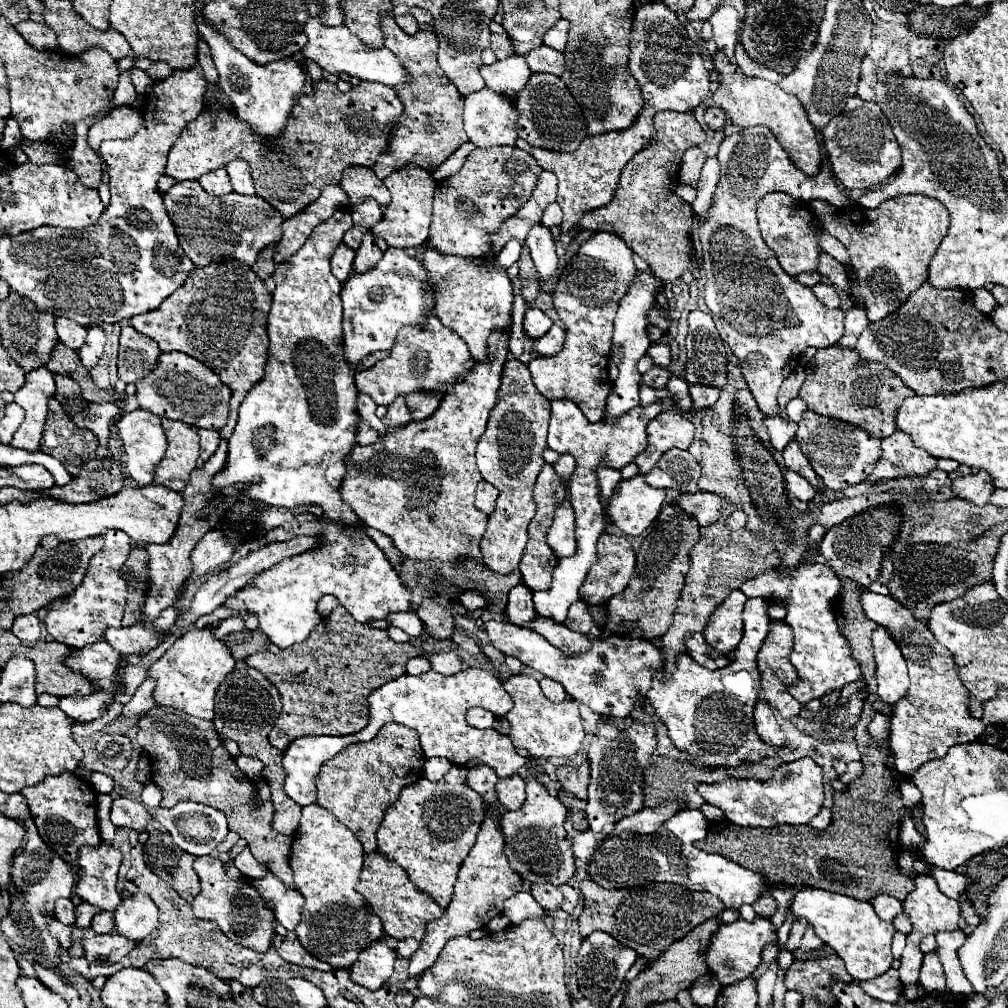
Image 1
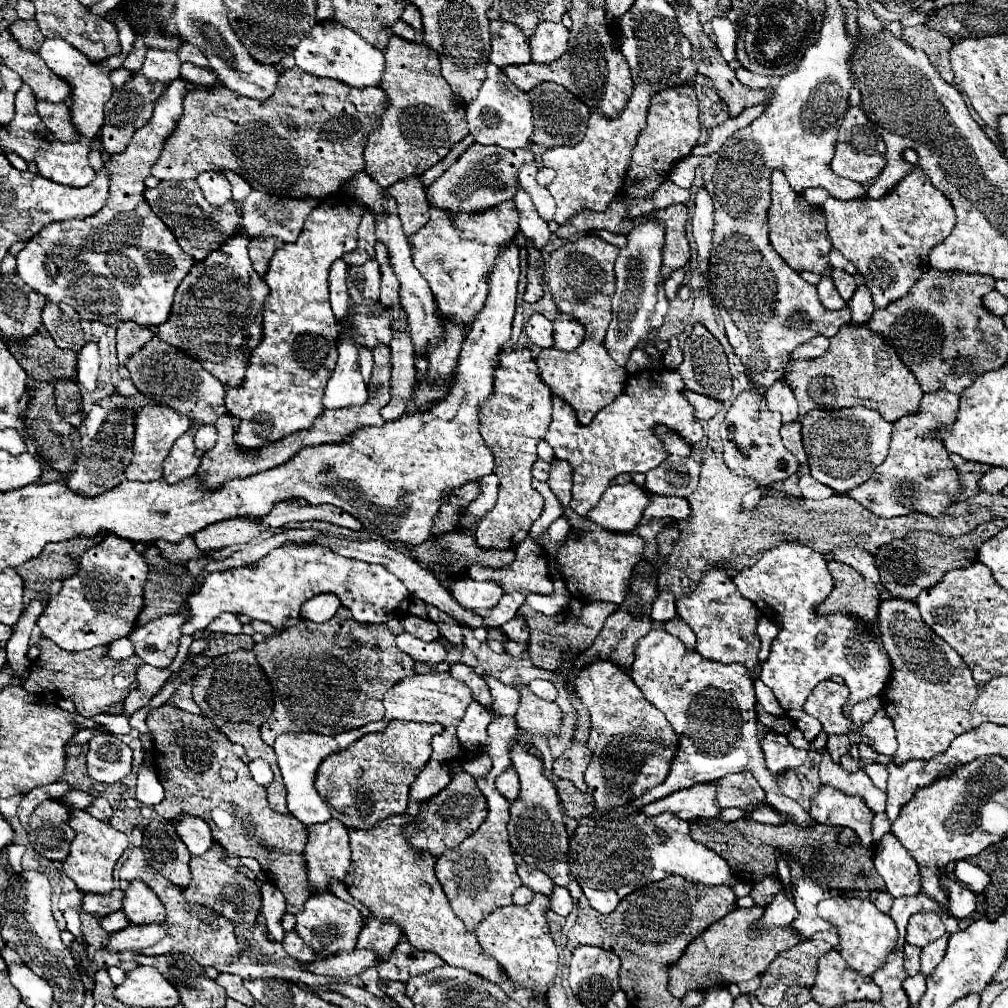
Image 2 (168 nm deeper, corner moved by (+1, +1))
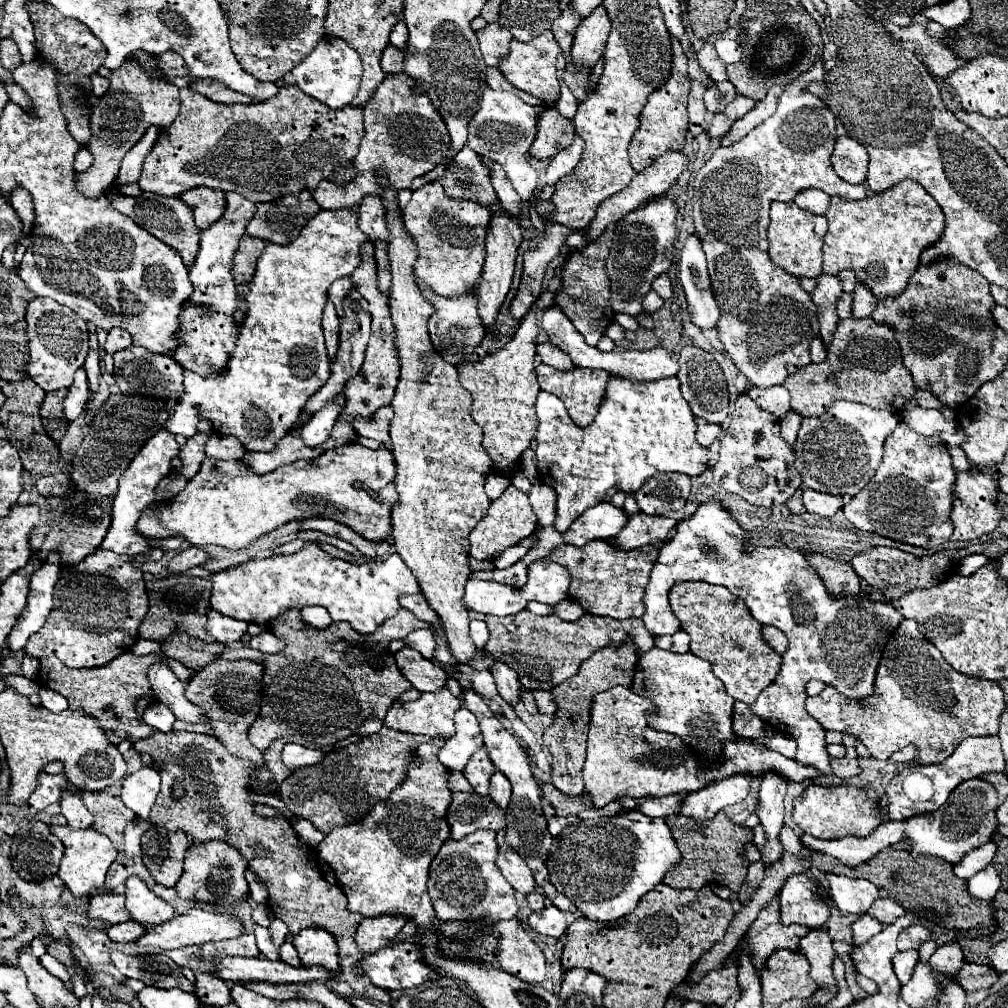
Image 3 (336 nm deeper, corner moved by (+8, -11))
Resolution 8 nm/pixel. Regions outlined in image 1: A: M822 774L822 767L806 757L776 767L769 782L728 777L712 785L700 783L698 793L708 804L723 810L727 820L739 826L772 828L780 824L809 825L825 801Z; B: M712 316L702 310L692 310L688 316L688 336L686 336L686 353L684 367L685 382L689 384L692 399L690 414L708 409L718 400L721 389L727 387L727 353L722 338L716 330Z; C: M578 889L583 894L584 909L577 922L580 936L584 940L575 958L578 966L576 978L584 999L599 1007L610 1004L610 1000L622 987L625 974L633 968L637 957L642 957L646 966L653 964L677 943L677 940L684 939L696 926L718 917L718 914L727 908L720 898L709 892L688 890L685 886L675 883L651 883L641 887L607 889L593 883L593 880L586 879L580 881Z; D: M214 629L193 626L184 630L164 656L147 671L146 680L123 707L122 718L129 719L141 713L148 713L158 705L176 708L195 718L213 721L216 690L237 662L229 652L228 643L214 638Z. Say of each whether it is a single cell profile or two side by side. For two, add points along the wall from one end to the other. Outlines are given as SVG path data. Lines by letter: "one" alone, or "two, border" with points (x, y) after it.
A: one
B: two, border (690, 386), (698, 383), (702, 386), (712, 386), (720, 389)
C: two, border (584, 938), (594, 931), (605, 931), (622, 945), (630, 947), (637, 956)
D: two, border (147, 677), (152, 677), (155, 680), (152, 692), (155, 704)

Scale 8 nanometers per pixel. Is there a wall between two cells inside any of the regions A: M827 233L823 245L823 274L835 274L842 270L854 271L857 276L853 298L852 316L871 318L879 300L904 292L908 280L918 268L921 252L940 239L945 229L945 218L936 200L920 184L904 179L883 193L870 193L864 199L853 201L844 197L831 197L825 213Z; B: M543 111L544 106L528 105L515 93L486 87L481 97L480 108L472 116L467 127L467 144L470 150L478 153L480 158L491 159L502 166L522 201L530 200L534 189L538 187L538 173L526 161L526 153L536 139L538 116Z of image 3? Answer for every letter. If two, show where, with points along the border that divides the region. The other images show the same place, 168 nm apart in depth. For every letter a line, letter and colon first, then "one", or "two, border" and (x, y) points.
A: two, border (857, 280), (868, 289), (878, 300)
B: one

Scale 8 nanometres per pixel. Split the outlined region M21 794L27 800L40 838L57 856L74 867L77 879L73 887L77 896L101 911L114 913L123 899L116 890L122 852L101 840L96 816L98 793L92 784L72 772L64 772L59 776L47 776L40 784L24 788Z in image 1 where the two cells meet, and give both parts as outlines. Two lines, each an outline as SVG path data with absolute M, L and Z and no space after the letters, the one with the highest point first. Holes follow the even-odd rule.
M64 772L59 776L47 776L47 779L40 784L24 788L21 794L27 800L40 838L67 864L75 867L81 846L100 844L101 837L96 816L98 793L91 783L81 780L72 772Z
M101 840L97 846L81 846L74 867L77 879L73 887L77 896L83 902L88 902L88 904L100 908L101 911L114 913L123 899L122 895L116 890L118 869L121 866L121 861L122 852L118 848L114 848L111 843L104 842L104 840Z

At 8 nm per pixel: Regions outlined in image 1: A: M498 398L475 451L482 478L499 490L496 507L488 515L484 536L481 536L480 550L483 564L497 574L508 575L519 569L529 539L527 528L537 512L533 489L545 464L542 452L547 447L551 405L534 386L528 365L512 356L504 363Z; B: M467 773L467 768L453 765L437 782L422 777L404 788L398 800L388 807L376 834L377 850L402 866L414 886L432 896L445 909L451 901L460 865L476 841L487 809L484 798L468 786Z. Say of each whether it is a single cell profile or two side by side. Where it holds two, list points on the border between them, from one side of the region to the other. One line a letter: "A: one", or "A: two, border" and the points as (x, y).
A: one
B: one

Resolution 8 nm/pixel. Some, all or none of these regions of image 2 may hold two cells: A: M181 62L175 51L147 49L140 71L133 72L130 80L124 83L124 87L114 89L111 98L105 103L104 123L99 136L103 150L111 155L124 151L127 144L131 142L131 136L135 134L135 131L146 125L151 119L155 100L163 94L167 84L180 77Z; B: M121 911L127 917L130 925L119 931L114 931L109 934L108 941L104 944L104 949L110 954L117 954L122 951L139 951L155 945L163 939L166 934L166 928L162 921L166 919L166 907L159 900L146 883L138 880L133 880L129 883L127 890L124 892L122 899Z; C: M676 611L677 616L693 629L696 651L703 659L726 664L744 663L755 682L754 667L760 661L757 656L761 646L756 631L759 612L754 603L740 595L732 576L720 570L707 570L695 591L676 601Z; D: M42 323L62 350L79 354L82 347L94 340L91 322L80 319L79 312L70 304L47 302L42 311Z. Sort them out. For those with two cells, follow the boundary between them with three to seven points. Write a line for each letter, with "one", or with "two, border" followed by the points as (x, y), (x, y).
A: two, border (139, 72), (148, 80), (164, 82), (166, 84)
B: two, border (161, 924), (145, 925), (130, 925)
C: one
D: one

